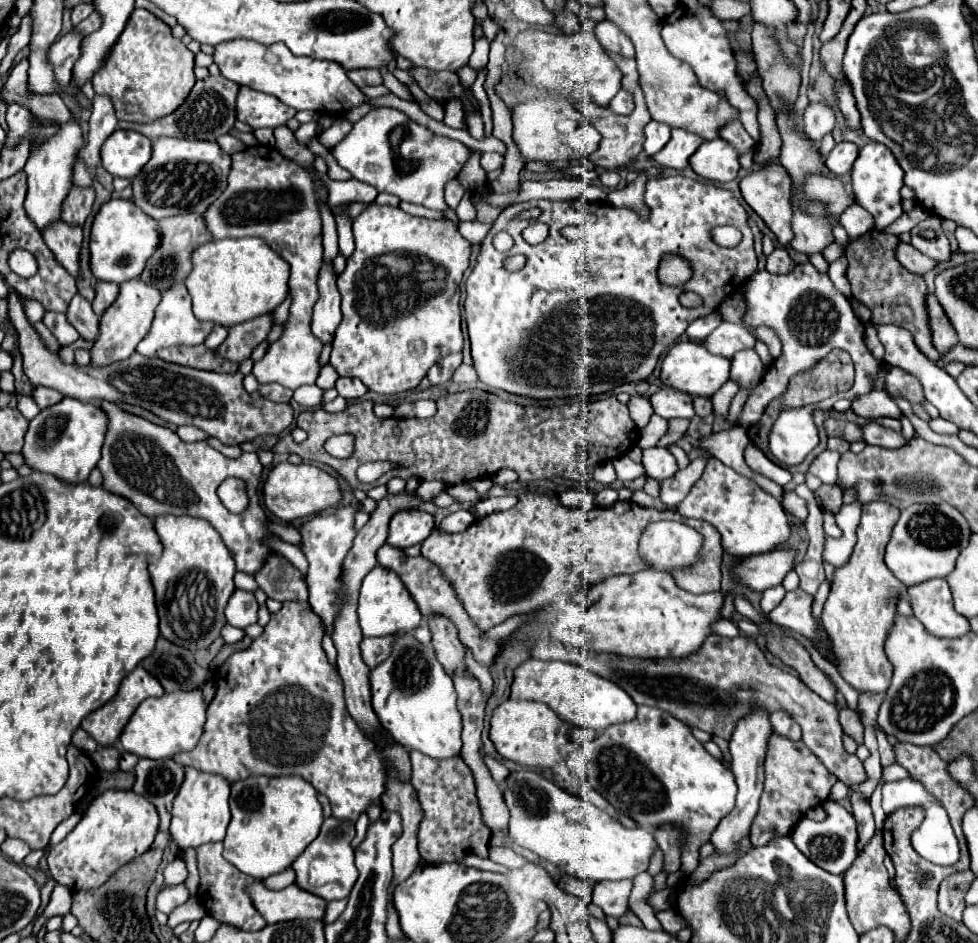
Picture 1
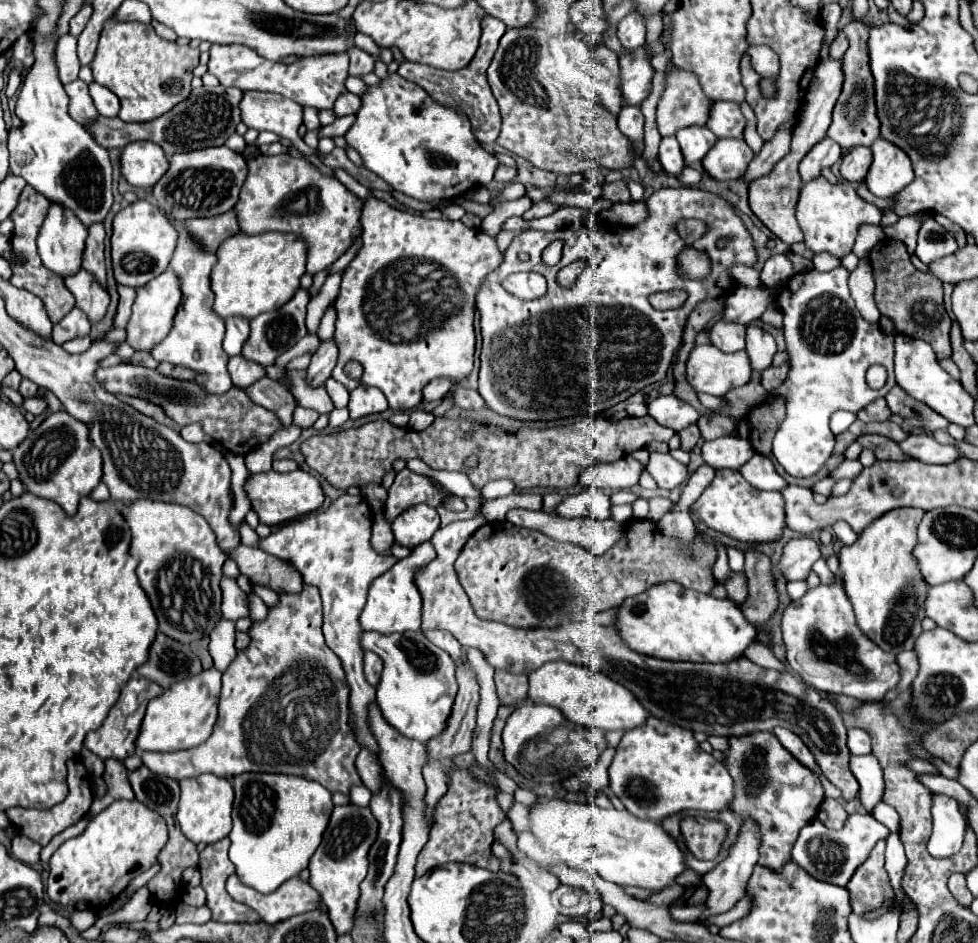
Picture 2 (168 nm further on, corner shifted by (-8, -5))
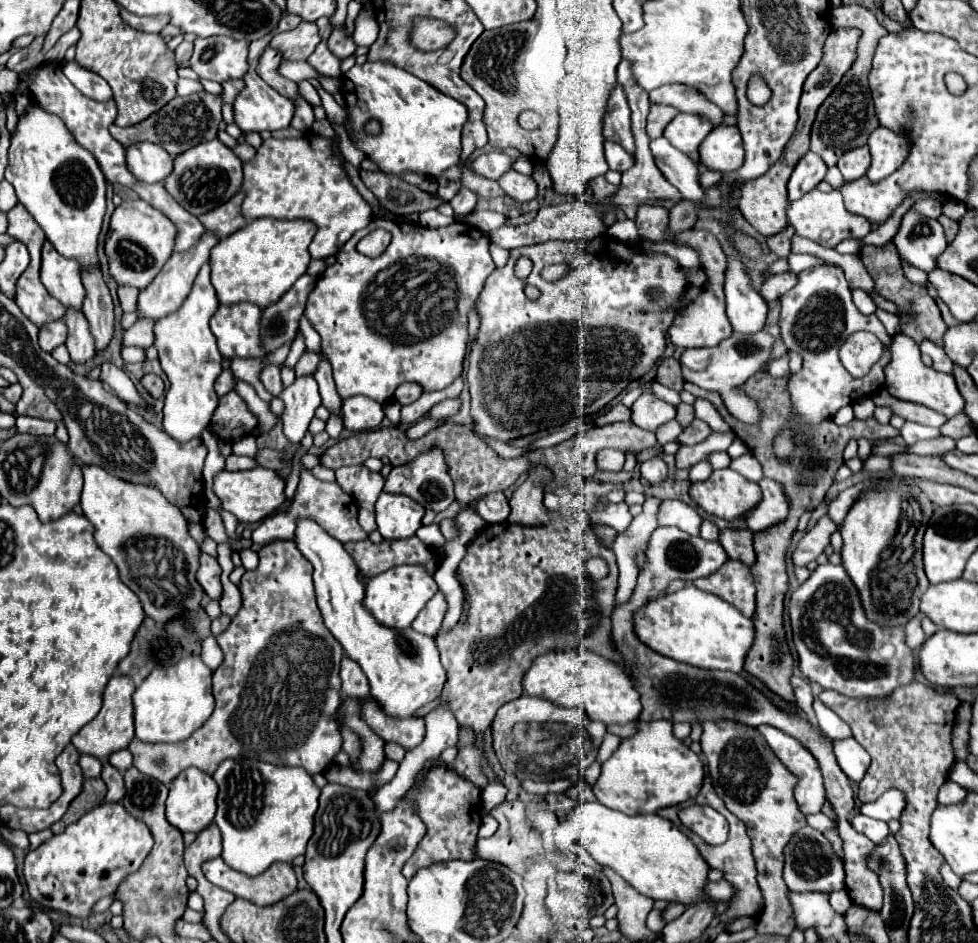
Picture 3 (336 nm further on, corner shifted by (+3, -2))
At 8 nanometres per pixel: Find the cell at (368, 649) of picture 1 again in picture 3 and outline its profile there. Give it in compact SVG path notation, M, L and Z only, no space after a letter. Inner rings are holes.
M348 656L342 658L340 678L342 678L342 696L344 698L346 696L368 696L368 680L364 678L364 672L356 664L358 662L354 662Z

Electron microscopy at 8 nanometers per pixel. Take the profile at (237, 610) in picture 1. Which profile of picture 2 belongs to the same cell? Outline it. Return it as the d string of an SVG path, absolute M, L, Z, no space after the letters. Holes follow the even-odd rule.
M221 577L221 589L223 589L223 617L237 621L239 617L249 615L249 603L247 603L247 593L239 589L235 579L231 577Z

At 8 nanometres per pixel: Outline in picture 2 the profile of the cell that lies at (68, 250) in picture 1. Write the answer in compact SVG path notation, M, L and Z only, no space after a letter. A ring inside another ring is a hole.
M81 269L77 275L67 277L65 285L75 297L75 307L83 309L83 313L87 315L91 325L99 323L105 317L107 307L109 307L109 295L107 295L107 291L103 291L97 285L97 281L91 277L91 273Z

